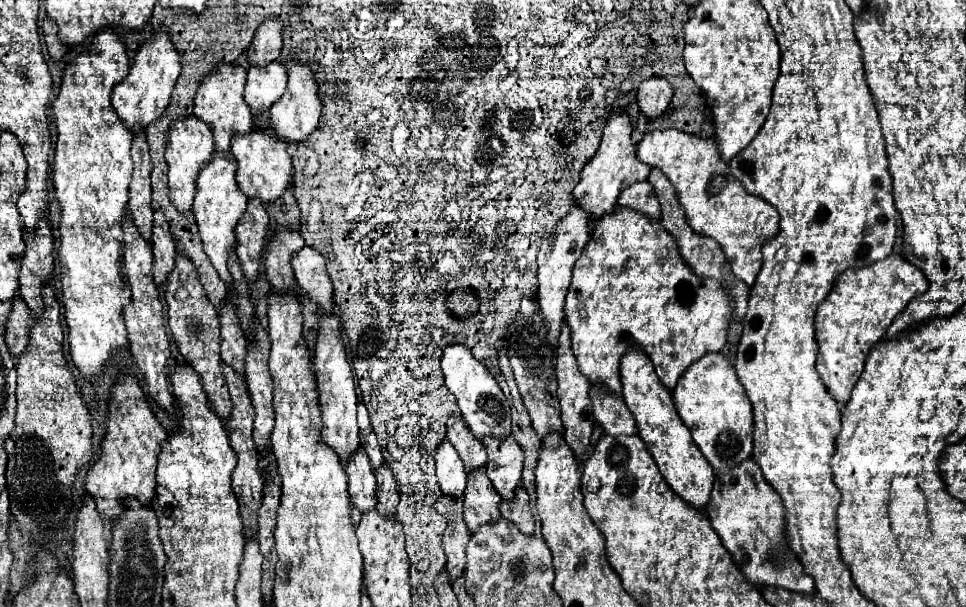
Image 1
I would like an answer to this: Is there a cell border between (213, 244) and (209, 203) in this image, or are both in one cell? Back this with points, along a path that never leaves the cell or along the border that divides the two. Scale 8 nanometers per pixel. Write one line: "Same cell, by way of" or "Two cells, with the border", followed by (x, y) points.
Same cell, by way of (209, 224)

